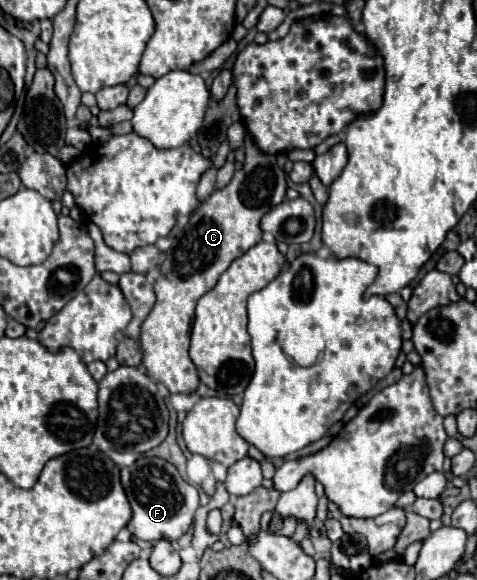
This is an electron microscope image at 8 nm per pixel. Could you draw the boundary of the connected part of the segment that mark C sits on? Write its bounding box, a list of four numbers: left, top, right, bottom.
[141,132,287,392]

